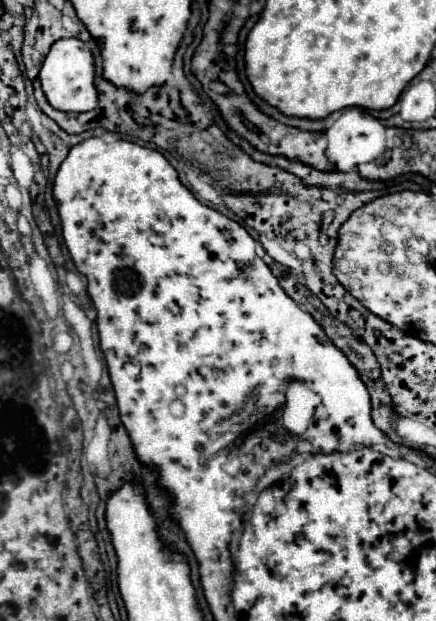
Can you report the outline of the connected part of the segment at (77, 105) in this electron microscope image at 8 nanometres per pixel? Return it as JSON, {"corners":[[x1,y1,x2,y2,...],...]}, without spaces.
{"corners":[[59,39,53,43,49,55,43,61,39,73,43,93,47,101,59,111,91,111,97,107,97,89,95,89,95,65,93,53,81,39]]}

